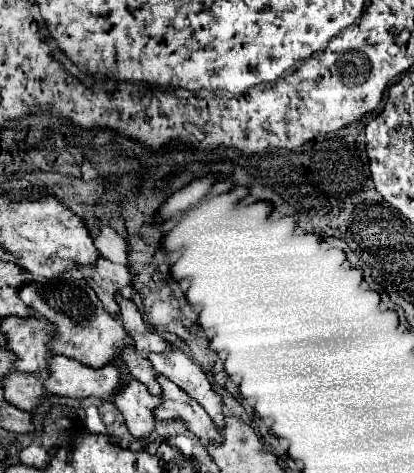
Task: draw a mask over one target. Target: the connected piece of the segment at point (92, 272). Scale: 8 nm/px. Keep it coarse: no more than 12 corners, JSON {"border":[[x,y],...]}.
{"border":[[98,257],[78,267],[106,311],[116,315],[114,295],[130,285],[128,267]]}

